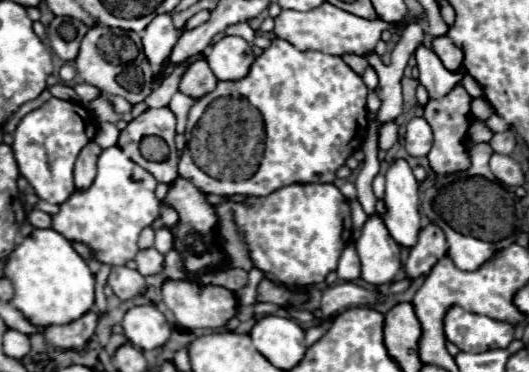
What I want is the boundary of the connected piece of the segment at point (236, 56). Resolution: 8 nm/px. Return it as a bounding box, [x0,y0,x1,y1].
[206,36,254,80]

